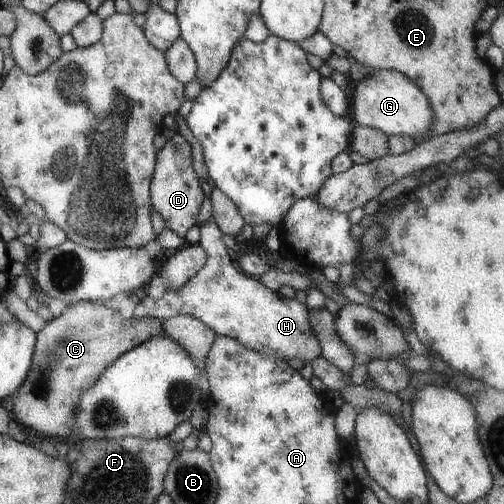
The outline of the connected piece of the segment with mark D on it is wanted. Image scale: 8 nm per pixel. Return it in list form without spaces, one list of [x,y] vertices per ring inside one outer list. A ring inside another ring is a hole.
[[[177,130],[169,135],[163,148],[156,151],[149,194],[151,208],[163,218],[164,228],[167,230],[184,238],[187,230],[198,224],[197,216],[203,200],[203,192],[191,166],[191,146],[181,134],[177,133]]]

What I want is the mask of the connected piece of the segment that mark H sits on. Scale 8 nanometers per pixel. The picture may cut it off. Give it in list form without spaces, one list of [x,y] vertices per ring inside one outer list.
[[[209,216],[200,225],[198,245],[205,250],[207,258],[197,274],[183,286],[165,290],[157,299],[138,294],[133,317],[153,317],[161,321],[177,315],[192,316],[209,326],[216,335],[237,340],[241,346],[255,350],[265,358],[272,353],[284,361],[299,358],[307,363],[319,357],[321,349],[309,326],[309,311],[305,304],[301,305],[295,297],[285,298],[278,291],[270,291],[259,279],[236,270],[222,237],[221,230]]]

